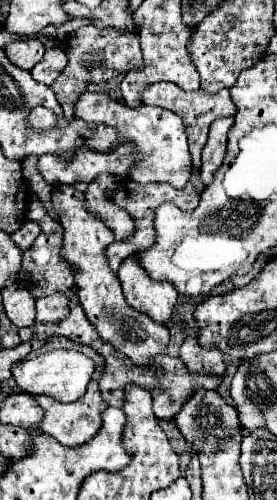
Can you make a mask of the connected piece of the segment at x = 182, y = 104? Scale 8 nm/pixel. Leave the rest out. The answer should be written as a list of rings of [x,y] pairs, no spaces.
[[[158,82],[158,84],[146,86],[146,90],[142,90],[142,104],[148,104],[148,106],[152,104],[152,106],[158,106],[158,108],[170,110],[184,120],[186,134],[188,134],[188,144],[190,144],[190,154],[192,154],[192,164],[194,164],[196,170],[200,170],[200,152],[206,144],[208,128],[210,128],[212,120],[222,118],[222,116],[230,116],[232,110],[236,108],[228,90],[220,90],[216,94],[204,92],[202,88],[196,90],[196,92],[182,92],[176,84],[170,84],[170,82]]]

